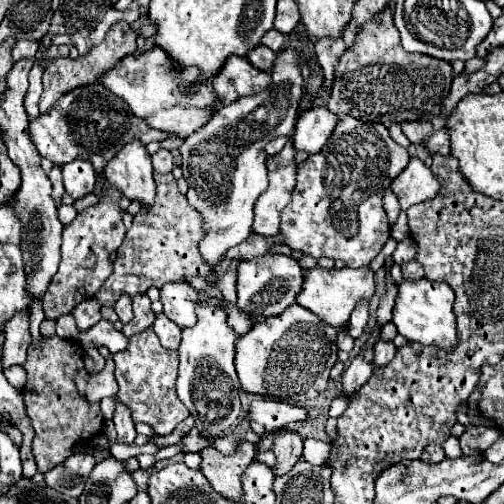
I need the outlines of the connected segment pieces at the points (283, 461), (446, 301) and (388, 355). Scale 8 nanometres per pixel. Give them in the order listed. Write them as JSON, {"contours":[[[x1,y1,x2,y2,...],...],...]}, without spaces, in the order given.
{"contours":[[[281,429,279,435,273,439,273,453,275,453,275,475,285,475,293,469,303,453,303,441,295,431]],[[425,277,419,281,403,279,399,283,399,293,397,293,395,307,393,307,393,323,407,341,453,349,457,345,457,325,455,325,455,315,453,315,453,301,455,301,453,289,447,283,429,281]],[[379,341,379,343,375,345,375,357,373,357,373,361,371,361,373,369,387,365,387,363,393,359,395,351,397,351,397,347,395,347,393,343,385,343,385,341]]]}

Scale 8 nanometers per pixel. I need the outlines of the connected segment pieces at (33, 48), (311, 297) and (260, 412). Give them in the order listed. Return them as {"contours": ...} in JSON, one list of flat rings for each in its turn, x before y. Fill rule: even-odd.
{"contours":[[[21,39,21,41,15,41,13,45,13,51,11,51,11,57,13,61,19,61,19,59,25,59,29,55,37,55,37,43,33,41,27,41,27,39]],[[313,267,313,269,303,269,303,289,297,295,297,303,315,315,319,315,325,323,331,327,345,327,349,323,349,315,355,309,355,305,361,299,371,299,375,291,373,285,373,273,367,267,361,269,323,269,323,267]],[[257,399,251,403,251,409,247,413,251,429,259,435,265,437,287,423,301,421,307,417,307,409,299,409,289,403,281,401,271,401,271,399]]]}

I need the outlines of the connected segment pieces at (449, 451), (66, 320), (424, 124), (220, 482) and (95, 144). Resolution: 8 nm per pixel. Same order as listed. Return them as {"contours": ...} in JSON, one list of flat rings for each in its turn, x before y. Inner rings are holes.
{"contours":[[[450,436,442,443,447,458,455,459,462,455,459,439,455,436]],[[63,315,63,317,59,317,57,321,55,321,55,327,57,327,57,335,59,337,65,337,65,339,77,339,79,337,79,333,77,333,77,325,73,323,73,317,71,315]],[[405,121,401,123,401,131,411,143,423,143,427,137,431,137,433,127,429,121]],[[239,443,233,455,223,455,213,447,199,451,201,473,209,479,213,489,227,499,241,497,241,471,255,459,255,447,251,443]],[[101,83,77,87,61,97,49,115,39,115,39,119,29,125,29,133,39,155,49,159,53,165,63,167,75,159,83,159,93,165,95,175,101,175,107,161,113,159,127,143,137,139,147,145,151,141,163,141,171,137,165,131,151,129,143,119,137,119,129,105]]]}

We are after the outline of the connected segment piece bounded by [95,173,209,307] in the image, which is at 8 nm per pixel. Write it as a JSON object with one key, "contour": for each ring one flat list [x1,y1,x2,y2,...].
{"contour":[[155,173,155,185,157,193,153,207,135,215,133,227,127,231,121,247,117,249,113,275,95,295,101,305,113,307,123,293,135,297,145,293,149,287,161,289,165,283,179,281,183,275,209,275,209,267,205,267,197,247,205,235,205,231,201,231,201,217,187,205,187,199,179,193,177,181,171,173]]}

